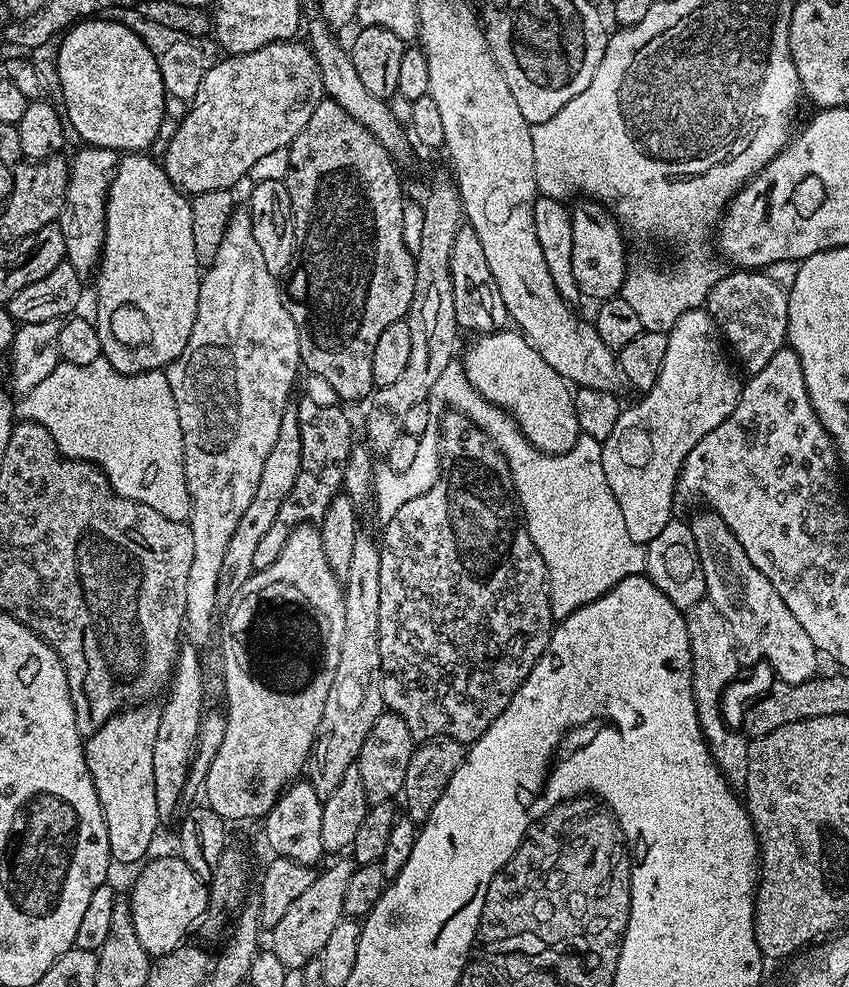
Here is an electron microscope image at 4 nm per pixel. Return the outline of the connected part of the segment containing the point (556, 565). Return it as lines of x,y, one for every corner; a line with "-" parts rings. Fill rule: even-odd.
456,362
442,370
434,392
449,404
447,407
451,411
460,413
476,427
481,428
504,456
524,524
528,527
528,533
538,554
542,554
542,562
548,571
548,601
552,603
553,617
563,618
574,614
574,610
602,598
602,594
618,586
622,578
638,576
645,571
645,545
626,530
622,510
618,510
618,502
614,502
614,494
610,494
610,482
606,482
606,470
602,470
602,450
599,443
577,442
563,454
539,452
524,437
516,421
503,408
499,408
497,404
478,394
474,386
470,386
463,367

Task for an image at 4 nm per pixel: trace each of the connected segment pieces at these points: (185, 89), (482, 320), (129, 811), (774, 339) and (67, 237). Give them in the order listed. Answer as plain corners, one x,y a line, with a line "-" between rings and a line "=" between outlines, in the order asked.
136,6
113,8
110,16
122,26
134,30
134,34
138,34
138,38
142,38
142,42
146,42
146,50
150,50
150,54
154,54
154,58
158,62
165,93
171,99
173,96
176,100
195,101
198,86
202,86
202,78
206,78
206,70
210,70
210,66
215,64
218,59
218,45
215,39
209,38
207,35
191,36
178,30
170,30
167,26
151,21
=
467,226
454,234
454,244
450,246
450,282
454,286
454,314
461,329
468,331
469,328
472,334
487,334
501,331
509,323
506,302
502,302
494,274
490,274
482,242
478,242
478,234
=
146,702
141,706
129,706
115,712
93,736
84,741
84,761
94,778
94,788
98,790
106,834
110,834
110,854
117,865
139,865
149,855
147,852
152,848
156,827
162,824
158,806
154,802
154,737
158,734
160,708
151,708
150,705
=
732,270
732,273
721,275
715,286
708,292
706,311
712,315
723,343
730,349
735,363
745,368
745,373
751,374
762,370
778,350
785,347
788,338
788,293
778,282
768,277
764,270
=
81,147
76,157
71,157
68,166
66,198
58,221
62,238
66,242
66,262
78,270
81,278
88,278
100,266
104,249
104,219
108,209
108,187
116,172
118,154
109,148

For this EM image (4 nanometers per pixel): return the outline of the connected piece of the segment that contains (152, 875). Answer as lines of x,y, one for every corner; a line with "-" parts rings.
179,855
160,856
157,860
151,860
139,869
141,872
132,884
130,907
138,942
142,942
149,957
155,958
170,954
170,950
185,943
187,936
184,935
194,928
208,909
210,888
198,874
194,874
194,870
190,870
190,866
186,866
186,862

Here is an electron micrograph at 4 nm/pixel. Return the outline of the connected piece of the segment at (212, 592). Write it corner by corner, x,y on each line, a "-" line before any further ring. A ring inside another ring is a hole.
237,207
226,226
226,238
222,240
218,254
203,273
198,314
194,318
194,330
190,330
190,342
186,342
186,350
182,350
166,369
170,394
174,394
174,406
182,426
184,473
190,494
190,514
186,523
190,534
194,534
194,563
190,566
190,578
186,578
184,623
187,639
197,646
204,646
216,632
222,558
242,513
250,507
250,502
254,502
262,465
278,439
278,426
282,426
282,414
290,402
288,394
296,380
296,371
301,368
298,330
294,318
288,313
281,281
266,270
247,207

